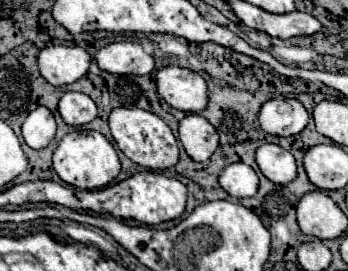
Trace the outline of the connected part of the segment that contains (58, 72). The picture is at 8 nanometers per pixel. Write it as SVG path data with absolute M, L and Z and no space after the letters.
M55 45L55 47L45 47L39 53L39 71L45 81L51 85L69 85L87 75L91 65L91 55L77 47L65 47L65 45Z

